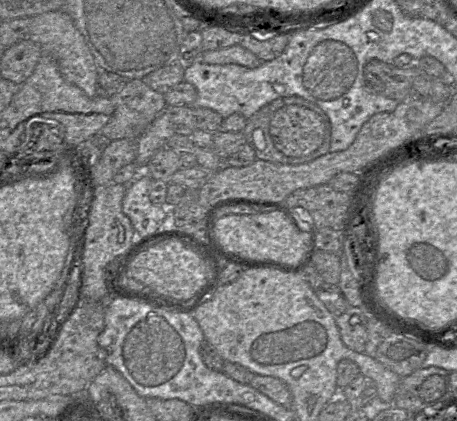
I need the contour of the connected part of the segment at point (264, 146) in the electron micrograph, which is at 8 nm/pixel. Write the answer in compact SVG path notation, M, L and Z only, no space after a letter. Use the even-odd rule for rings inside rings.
M298 96L278 98L259 109L247 118L242 131L248 143L255 152L256 159L282 164L303 164L310 162L329 152L331 141L331 124L326 113L316 104ZM285 105L299 105L313 110L325 122L325 140L318 150L301 158L285 156L273 144L270 136L270 121L274 113Z

